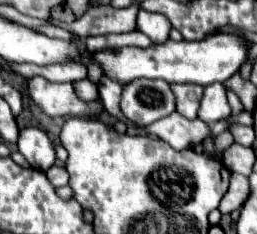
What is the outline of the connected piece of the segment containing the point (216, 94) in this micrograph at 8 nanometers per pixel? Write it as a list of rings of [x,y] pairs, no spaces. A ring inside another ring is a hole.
[[[218,82],[206,86],[204,96],[202,96],[202,104],[198,110],[198,118],[206,124],[212,124],[212,122],[228,118],[230,114],[232,114],[232,110],[230,110],[230,104],[226,100],[224,86]]]

